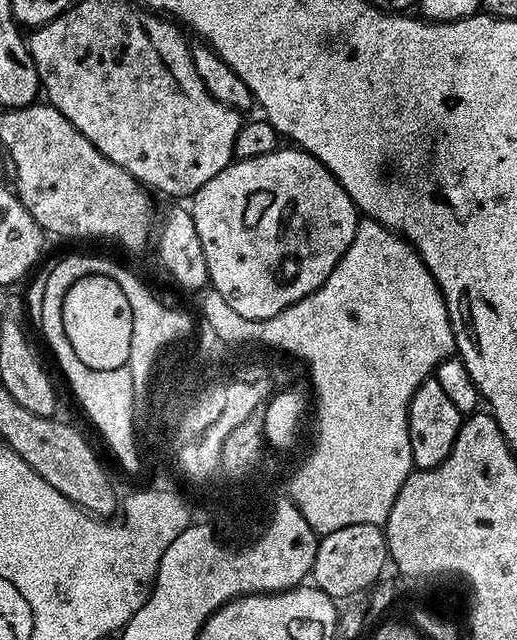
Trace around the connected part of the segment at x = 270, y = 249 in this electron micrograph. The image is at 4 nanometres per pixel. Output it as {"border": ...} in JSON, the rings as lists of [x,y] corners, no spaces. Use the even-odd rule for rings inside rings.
{"border":[[[280,146],[261,158],[235,160],[225,170],[217,172],[213,178],[209,178],[209,182],[205,182],[205,186],[201,186],[201,190],[197,190],[195,195],[190,197],[189,211],[193,218],[193,226],[197,226],[197,238],[201,238],[201,250],[205,250],[205,266],[209,266],[207,278],[210,287],[215,288],[217,294],[221,294],[221,298],[225,298],[225,302],[229,302],[229,306],[233,306],[233,310],[237,310],[237,314],[241,314],[241,318],[250,320],[273,318],[273,314],[281,314],[281,310],[285,310],[293,302],[313,294],[313,290],[320,288],[325,282],[325,278],[329,278],[329,274],[333,274],[333,266],[337,266],[337,262],[345,254],[345,250],[349,250],[361,219],[355,203],[351,201],[350,194],[339,185],[334,174],[319,159],[298,146]]]}

